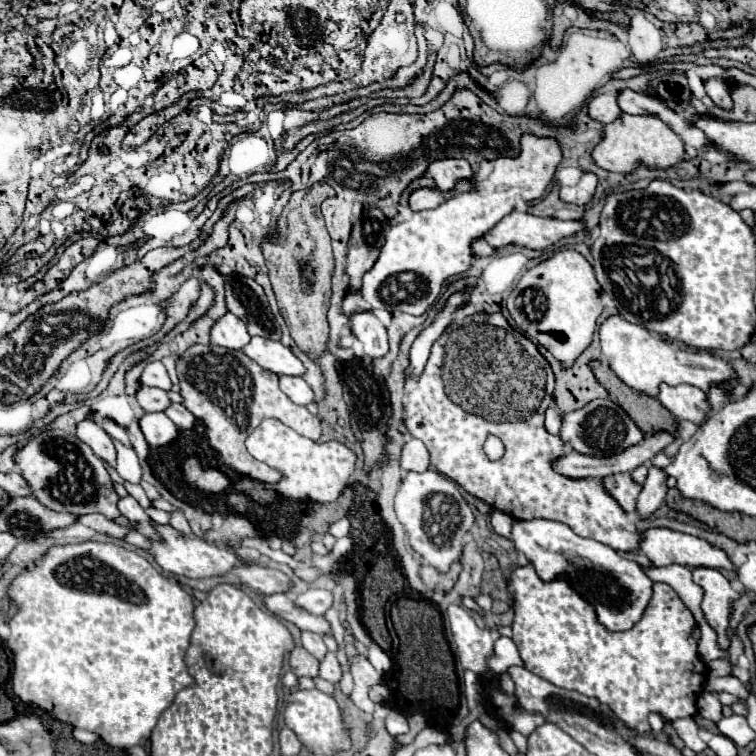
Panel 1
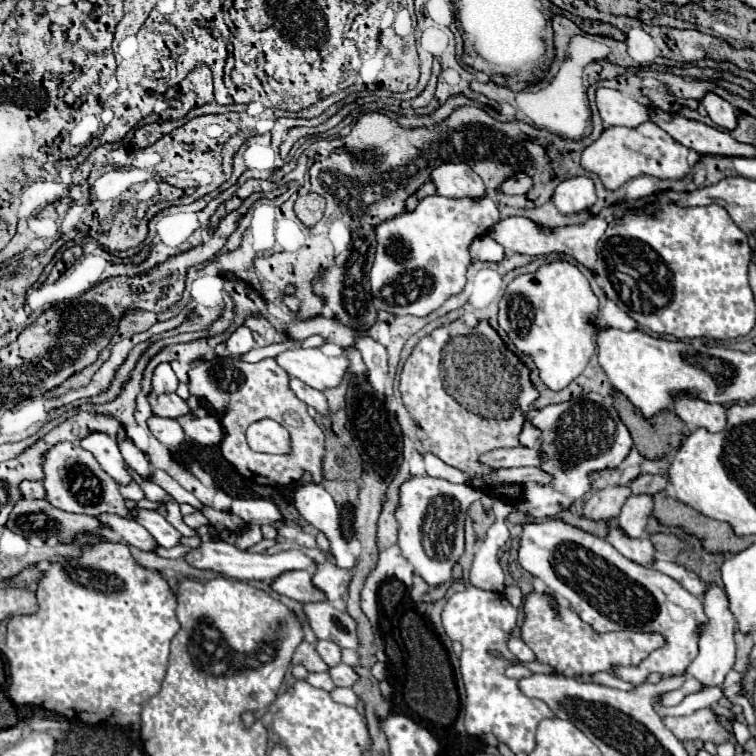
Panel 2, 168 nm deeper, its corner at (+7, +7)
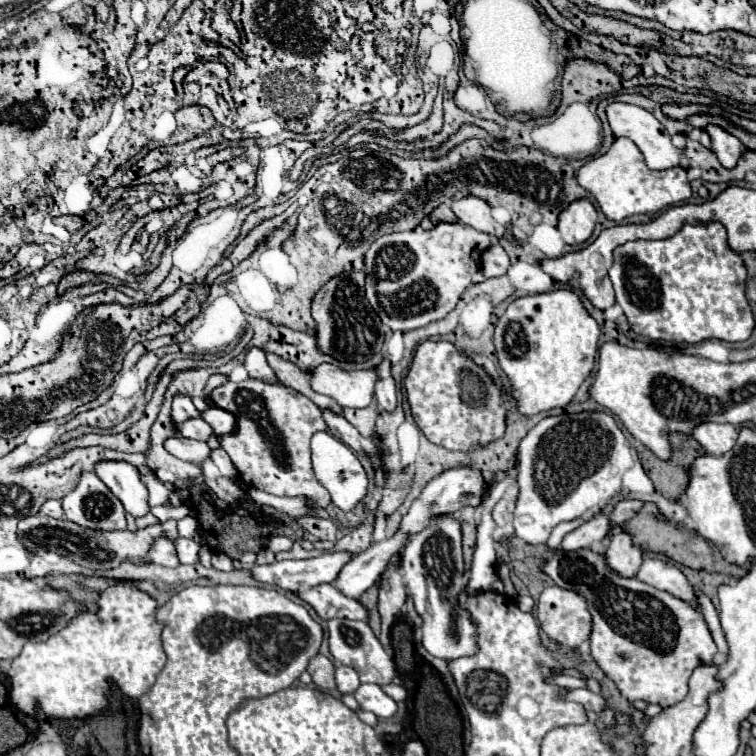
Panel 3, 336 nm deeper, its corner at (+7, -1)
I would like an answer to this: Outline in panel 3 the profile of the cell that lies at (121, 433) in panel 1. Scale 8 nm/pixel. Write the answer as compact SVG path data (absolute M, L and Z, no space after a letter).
M140 474L140 480L146 484L146 488L150 492L150 498L148 498L150 506L158 506L158 504L166 504L168 502L170 488L166 484L162 484L154 474Z

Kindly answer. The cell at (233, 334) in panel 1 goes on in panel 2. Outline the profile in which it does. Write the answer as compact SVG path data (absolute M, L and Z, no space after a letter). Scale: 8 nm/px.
M246 326L238 328L238 330L228 338L228 352L234 354L234 356L242 356L242 354L250 352L254 346L256 346L256 342L254 342L254 338L252 338L252 332L250 332Z

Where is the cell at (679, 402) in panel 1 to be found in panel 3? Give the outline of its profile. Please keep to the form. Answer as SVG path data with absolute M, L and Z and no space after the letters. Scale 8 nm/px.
M702 422L692 430L692 436L700 442L700 446L714 456L722 456L728 452L738 438L738 428L732 424L720 422Z

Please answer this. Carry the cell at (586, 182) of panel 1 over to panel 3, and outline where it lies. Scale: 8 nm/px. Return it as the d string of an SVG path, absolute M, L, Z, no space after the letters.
M580 198L576 202L570 202L568 208L560 212L560 218L558 218L558 230L564 242L574 246L588 240L592 236L596 218L598 218L598 212L590 200Z

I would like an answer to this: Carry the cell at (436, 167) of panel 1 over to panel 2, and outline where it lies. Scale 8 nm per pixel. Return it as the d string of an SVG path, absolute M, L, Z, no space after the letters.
M444 164L432 172L432 182L440 196L446 198L472 198L480 200L486 196L486 186L470 166Z

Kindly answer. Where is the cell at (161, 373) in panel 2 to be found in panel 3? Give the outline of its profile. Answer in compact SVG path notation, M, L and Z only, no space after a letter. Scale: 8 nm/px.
M176 394L176 396L172 398L172 418L174 418L176 424L184 422L186 418L198 416L198 414L200 414L200 412L194 408L190 396L186 396L186 394Z

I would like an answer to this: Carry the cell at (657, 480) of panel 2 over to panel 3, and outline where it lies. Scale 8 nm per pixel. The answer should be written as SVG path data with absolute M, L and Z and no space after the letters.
M622 498L622 500L614 506L614 512L610 514L612 526L622 526L624 522L628 522L628 518L634 518L634 516L640 512L640 506L644 506L642 500Z

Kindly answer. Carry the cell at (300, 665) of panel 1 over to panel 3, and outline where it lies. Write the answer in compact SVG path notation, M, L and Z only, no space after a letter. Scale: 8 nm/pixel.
M316 654L314 658L310 658L306 672L312 676L312 682L320 690L334 690L336 688L336 684L334 684L334 666L326 656Z

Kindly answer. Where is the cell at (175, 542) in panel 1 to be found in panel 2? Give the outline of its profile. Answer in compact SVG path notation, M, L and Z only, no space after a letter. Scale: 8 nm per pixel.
M204 542L198 548L198 552L202 554L202 558L198 558L198 560L194 558L194 552L186 554L184 558L196 568L214 570L218 574L226 574L226 576L232 576L232 578L244 580L244 582L250 582L250 580L276 580L284 572L310 570L310 568L316 566L316 562L300 550L288 550L288 552L280 552L280 554L270 556L270 554L252 554L252 552L246 552L246 550L238 550L234 544L228 544L228 542Z

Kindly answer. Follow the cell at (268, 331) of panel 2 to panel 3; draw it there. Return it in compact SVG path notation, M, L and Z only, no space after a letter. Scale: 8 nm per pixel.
M266 352L266 358L268 358L268 364L272 366L274 374L278 376L278 380L284 386L290 386L290 388L298 390L300 394L304 394L306 398L310 398L320 408L330 408L330 410L342 414L342 408L334 400L330 400L328 396L322 396L322 394L316 394L310 388L308 376L304 376L304 372L294 362L284 362L284 358L276 358L276 354L268 354L268 352Z

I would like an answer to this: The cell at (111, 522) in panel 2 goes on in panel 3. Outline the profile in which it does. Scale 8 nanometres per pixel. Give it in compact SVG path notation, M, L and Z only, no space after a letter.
M156 538L148 550L148 558L150 562L154 564L160 564L160 566L178 566L178 558L176 558L176 550L174 550L174 544L172 540L166 540L166 538Z

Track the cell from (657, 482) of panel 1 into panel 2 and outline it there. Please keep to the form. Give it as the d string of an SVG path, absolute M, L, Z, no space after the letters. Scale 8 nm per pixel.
M630 496L624 502L622 512L618 516L618 528L630 538L640 538L644 536L650 512L652 512L652 496Z

